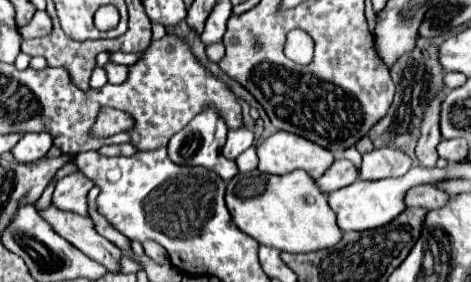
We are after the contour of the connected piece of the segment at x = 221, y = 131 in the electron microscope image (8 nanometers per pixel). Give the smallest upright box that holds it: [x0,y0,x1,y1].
[167,109,237,181]

